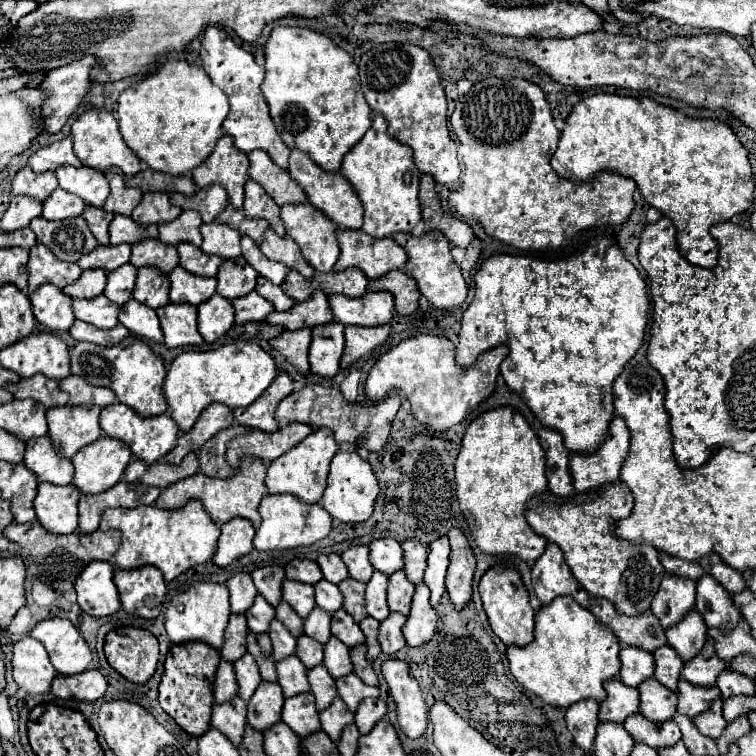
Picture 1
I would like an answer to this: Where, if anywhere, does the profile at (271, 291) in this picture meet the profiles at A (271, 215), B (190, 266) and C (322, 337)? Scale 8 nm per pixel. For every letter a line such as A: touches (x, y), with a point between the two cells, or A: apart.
A: apart
B: apart
C: apart

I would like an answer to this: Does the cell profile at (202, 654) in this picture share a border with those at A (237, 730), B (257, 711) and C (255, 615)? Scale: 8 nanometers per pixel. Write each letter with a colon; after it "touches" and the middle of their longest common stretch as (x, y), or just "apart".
A: touches (211, 714)
B: apart
C: apart

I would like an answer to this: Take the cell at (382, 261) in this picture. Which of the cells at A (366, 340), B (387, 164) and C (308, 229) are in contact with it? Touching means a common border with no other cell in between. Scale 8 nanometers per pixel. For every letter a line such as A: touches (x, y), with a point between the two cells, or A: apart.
A: apart
B: touches (373, 237)
C: touches (338, 249)

